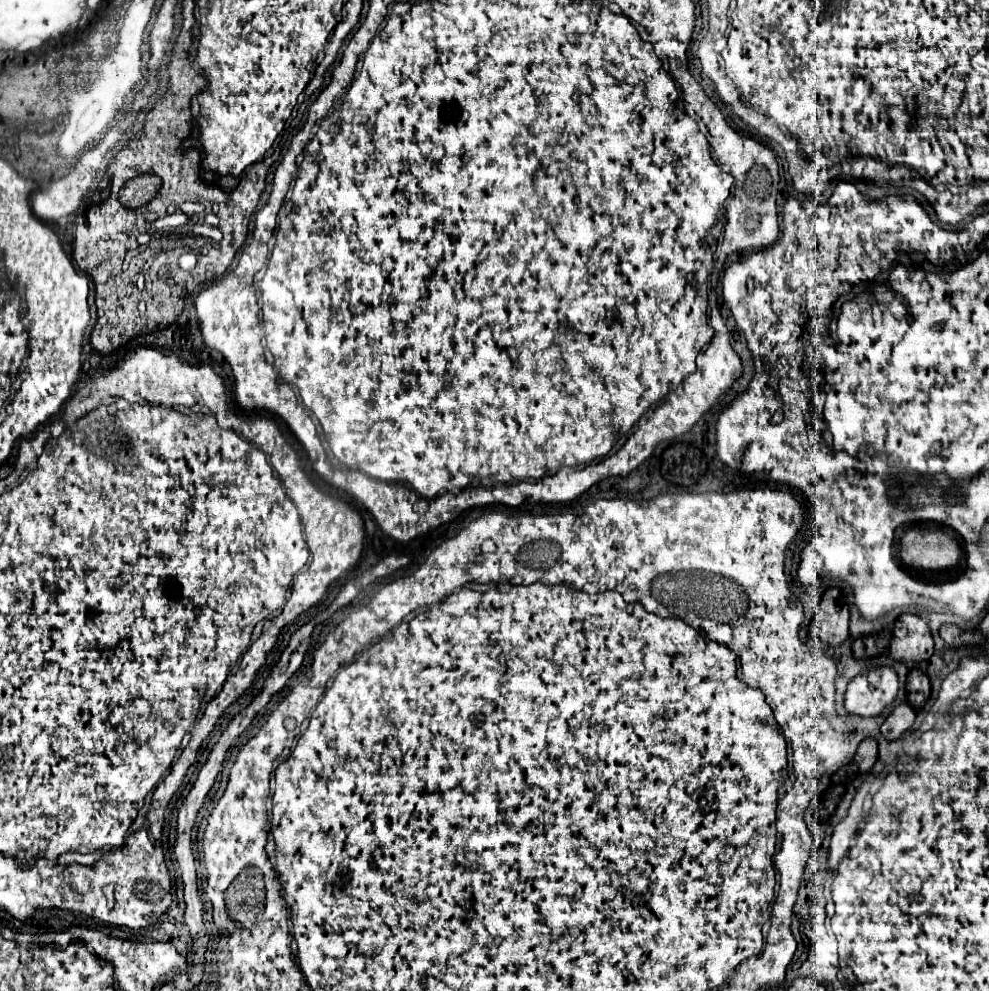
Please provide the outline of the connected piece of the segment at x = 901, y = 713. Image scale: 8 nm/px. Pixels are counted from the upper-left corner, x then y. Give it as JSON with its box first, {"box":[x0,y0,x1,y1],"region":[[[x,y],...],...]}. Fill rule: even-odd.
{"box":[882,705,916,741],"region":[[[898,705],[882,723],[882,735],[886,741],[896,741],[900,739],[914,723],[916,711],[910,705]]]}

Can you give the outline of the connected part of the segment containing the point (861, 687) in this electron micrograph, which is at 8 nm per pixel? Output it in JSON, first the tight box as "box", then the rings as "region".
{"box":[846,667,898,717],"region":[[[882,667],[876,677],[868,677],[868,671],[854,677],[846,691],[846,711],[858,717],[878,717],[896,699],[898,677],[892,667]]]}

